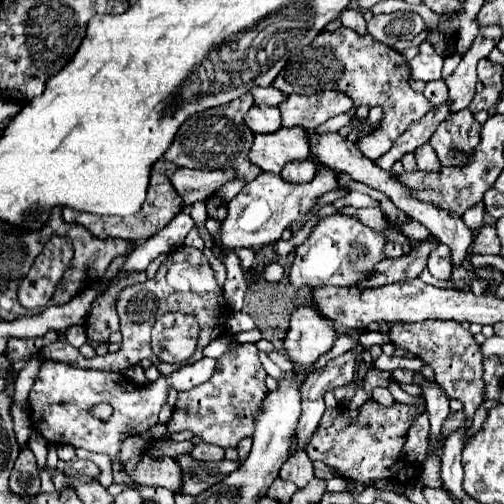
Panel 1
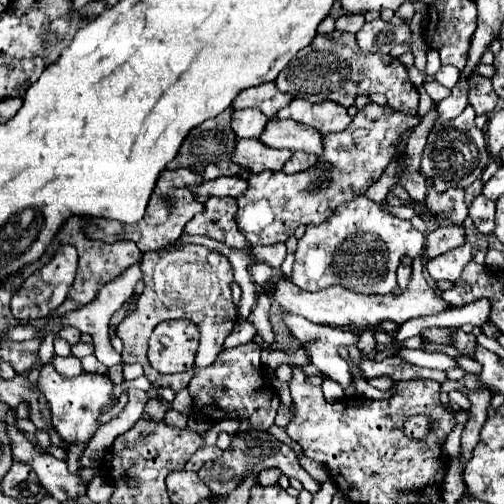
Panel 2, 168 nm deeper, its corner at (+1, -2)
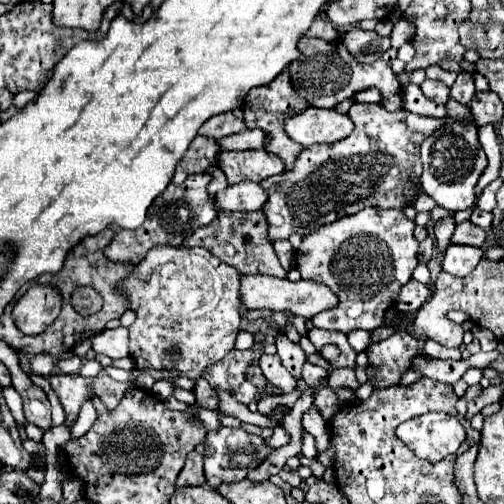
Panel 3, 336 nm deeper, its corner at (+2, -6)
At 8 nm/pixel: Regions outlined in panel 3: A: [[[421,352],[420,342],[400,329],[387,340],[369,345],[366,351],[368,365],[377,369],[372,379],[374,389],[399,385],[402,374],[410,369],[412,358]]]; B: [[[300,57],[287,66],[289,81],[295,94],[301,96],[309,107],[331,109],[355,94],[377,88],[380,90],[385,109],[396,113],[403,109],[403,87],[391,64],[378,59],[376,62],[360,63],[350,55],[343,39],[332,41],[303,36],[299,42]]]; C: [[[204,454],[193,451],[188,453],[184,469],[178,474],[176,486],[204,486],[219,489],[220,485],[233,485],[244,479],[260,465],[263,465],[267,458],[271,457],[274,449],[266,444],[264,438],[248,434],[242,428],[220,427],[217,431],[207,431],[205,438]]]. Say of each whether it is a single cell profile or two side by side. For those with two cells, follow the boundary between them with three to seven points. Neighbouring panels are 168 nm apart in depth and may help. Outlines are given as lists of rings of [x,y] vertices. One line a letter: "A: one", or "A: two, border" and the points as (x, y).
A: one
B: one
C: two, border (204, 454), (202, 467), (206, 483)

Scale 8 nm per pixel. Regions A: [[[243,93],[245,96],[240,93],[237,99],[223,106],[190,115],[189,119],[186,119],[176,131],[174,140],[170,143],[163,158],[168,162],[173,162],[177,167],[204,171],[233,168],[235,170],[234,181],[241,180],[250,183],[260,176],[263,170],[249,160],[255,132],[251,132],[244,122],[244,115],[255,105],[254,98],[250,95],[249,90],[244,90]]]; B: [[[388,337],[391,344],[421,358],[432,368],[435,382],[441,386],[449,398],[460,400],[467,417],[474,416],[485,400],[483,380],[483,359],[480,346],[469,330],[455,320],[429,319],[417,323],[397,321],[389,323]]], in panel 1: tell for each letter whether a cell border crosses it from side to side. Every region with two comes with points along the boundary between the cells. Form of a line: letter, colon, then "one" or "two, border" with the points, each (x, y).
A: one
B: one

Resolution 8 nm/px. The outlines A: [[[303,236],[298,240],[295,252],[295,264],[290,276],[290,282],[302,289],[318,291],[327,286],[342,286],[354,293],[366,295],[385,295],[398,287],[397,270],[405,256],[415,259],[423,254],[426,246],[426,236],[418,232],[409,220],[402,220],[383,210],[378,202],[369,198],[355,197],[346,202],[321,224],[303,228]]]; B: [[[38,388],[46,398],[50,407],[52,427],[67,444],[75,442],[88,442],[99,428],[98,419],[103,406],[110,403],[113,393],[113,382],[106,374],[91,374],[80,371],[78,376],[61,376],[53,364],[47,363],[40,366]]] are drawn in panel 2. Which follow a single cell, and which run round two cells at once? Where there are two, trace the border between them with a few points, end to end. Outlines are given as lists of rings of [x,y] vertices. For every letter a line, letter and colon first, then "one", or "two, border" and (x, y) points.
A: one
B: one

